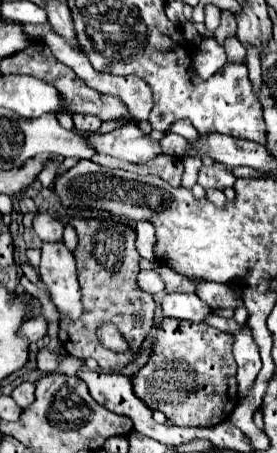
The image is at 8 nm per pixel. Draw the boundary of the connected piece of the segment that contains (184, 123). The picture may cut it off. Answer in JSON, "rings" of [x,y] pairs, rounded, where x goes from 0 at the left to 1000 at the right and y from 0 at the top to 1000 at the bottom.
{"rings":[[[675,263],[639,267],[639,272],[617,276],[610,289],[599,289],[596,294],[614,291],[661,300],[682,311],[686,318],[704,313],[722,300],[715,289],[697,280],[697,276],[690,276],[690,269]]]}

